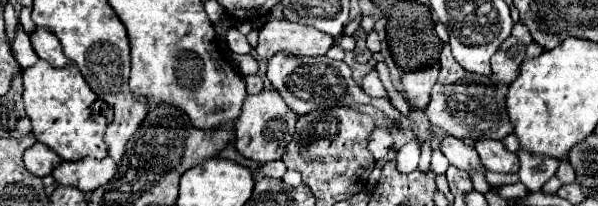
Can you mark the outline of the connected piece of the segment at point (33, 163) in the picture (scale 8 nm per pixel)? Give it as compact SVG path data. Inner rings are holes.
M34 143L32 147L28 147L24 151L24 157L22 157L26 169L36 175L36 177L44 177L44 175L50 175L52 169L62 161L62 157L58 157L52 149L48 149L46 145L42 143Z

